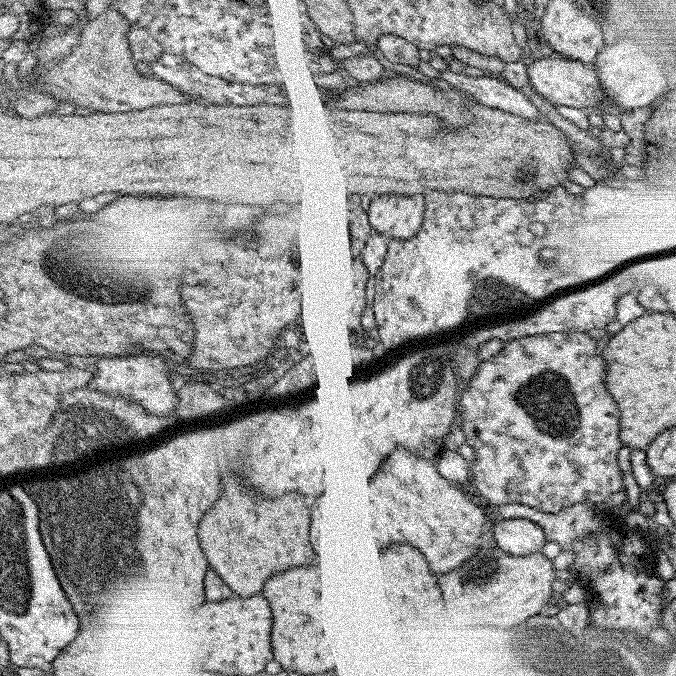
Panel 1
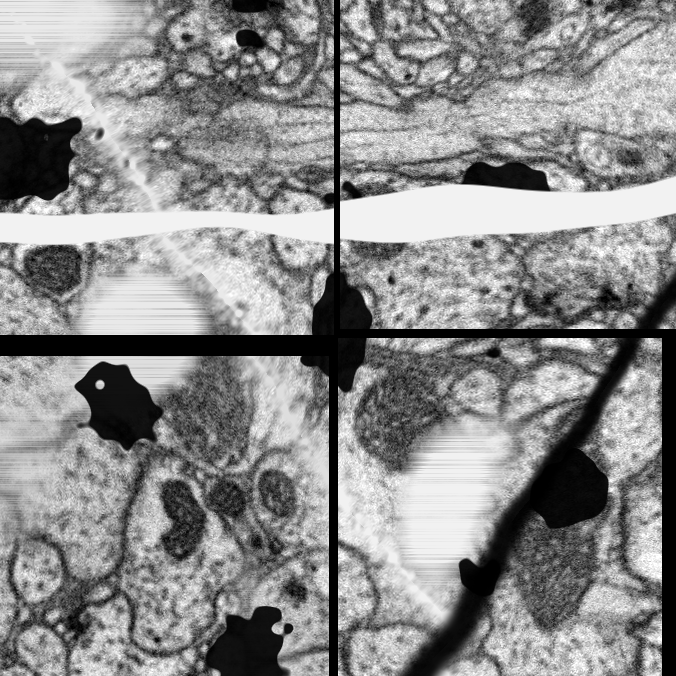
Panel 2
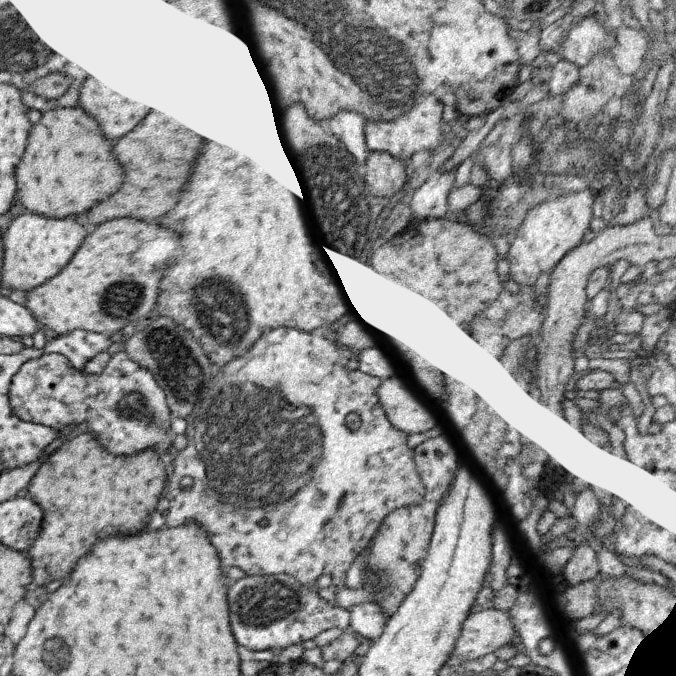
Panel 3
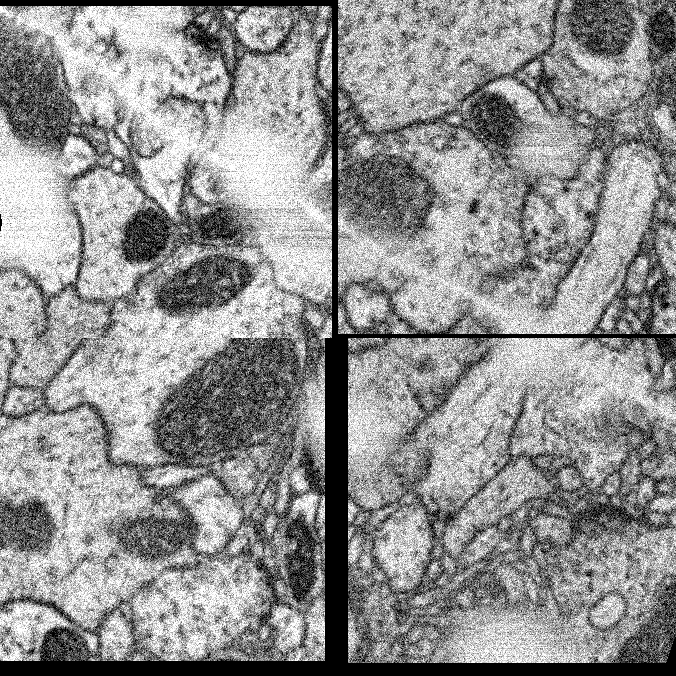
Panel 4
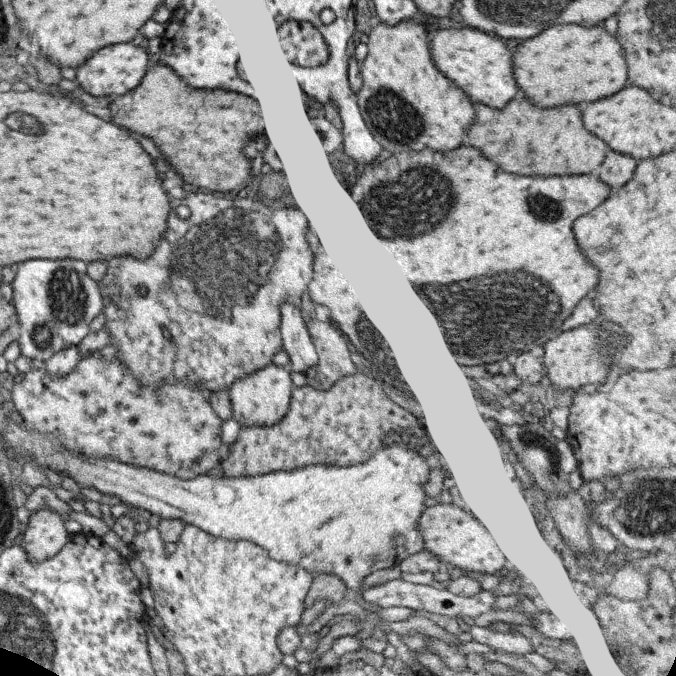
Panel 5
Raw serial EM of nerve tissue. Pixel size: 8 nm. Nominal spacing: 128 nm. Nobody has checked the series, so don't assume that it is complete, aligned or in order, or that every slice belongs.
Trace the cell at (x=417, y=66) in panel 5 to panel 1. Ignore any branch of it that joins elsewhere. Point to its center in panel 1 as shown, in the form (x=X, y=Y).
(x=417, y=503)

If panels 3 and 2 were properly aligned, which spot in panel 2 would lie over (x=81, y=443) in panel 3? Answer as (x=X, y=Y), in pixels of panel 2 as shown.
(x=131, y=556)

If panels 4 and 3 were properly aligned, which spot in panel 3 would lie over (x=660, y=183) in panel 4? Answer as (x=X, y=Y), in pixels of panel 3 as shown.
(x=435, y=666)

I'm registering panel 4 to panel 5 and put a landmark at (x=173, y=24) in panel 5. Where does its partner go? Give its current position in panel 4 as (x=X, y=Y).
(x=209, y=32)

